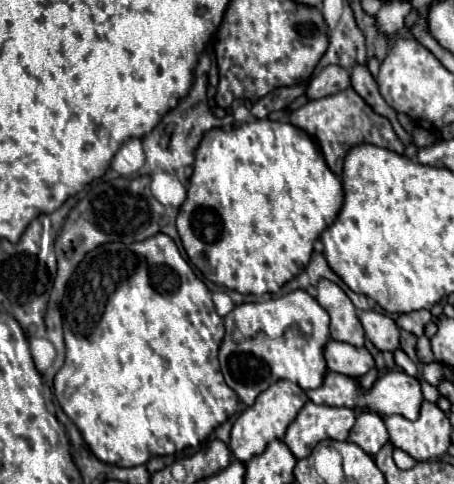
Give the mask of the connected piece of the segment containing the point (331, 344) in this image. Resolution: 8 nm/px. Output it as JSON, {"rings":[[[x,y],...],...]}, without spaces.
{"rings":[[[329,339],[323,353],[329,369],[335,369],[337,373],[347,373],[349,377],[363,377],[375,365],[367,347],[355,347],[345,341]]]}

